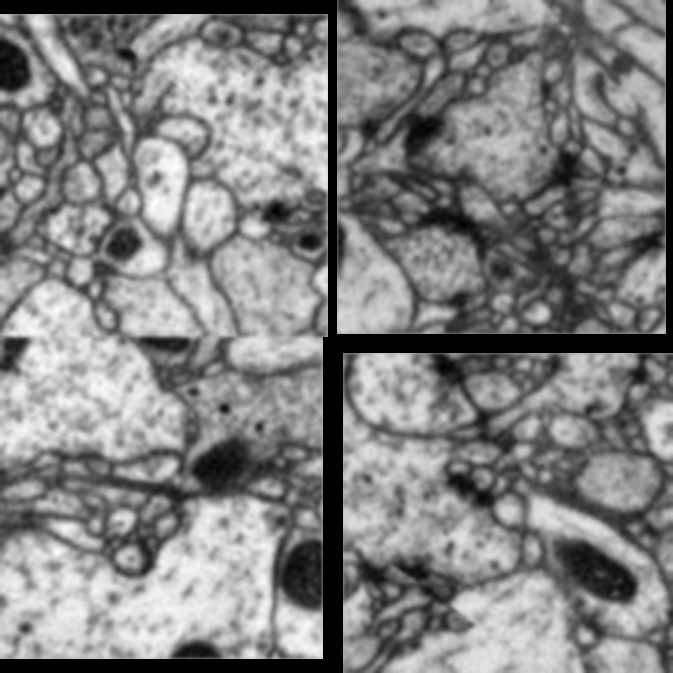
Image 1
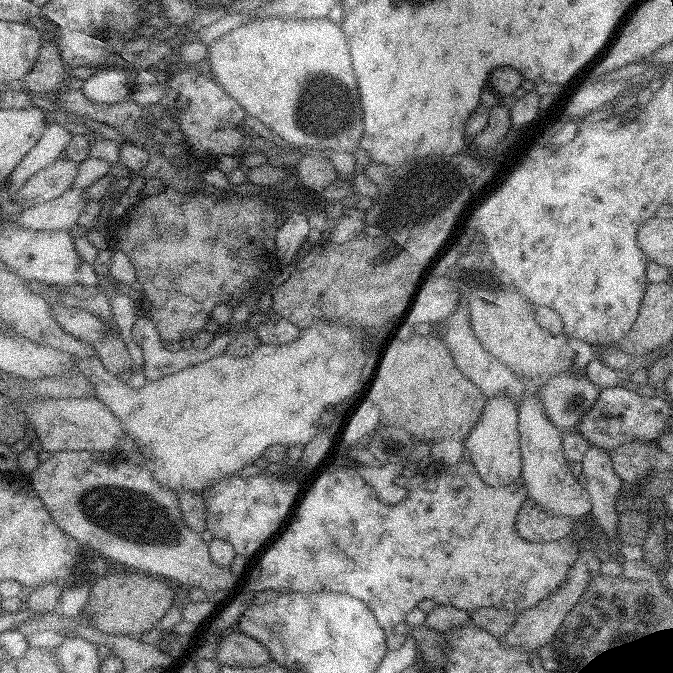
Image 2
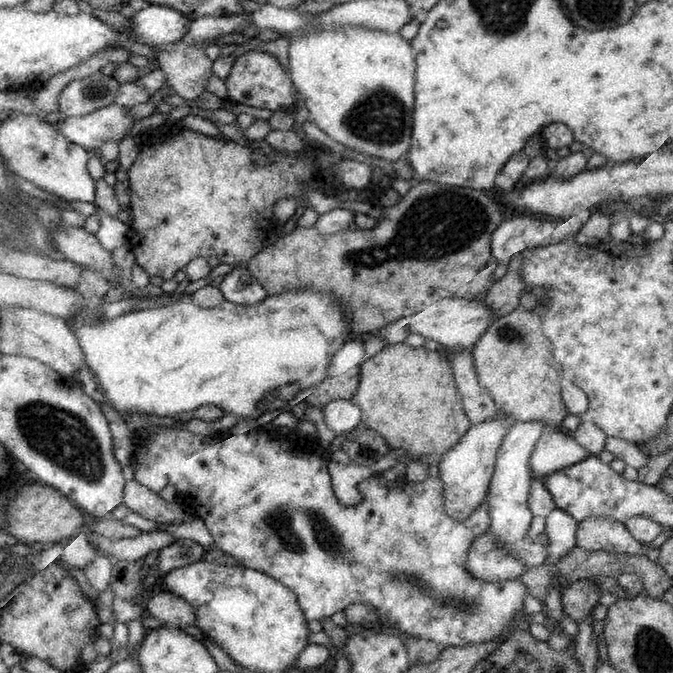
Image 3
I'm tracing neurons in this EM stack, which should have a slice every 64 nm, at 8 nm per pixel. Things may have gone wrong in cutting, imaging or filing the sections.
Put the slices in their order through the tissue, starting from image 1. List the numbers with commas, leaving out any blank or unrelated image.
1, 2, 3

